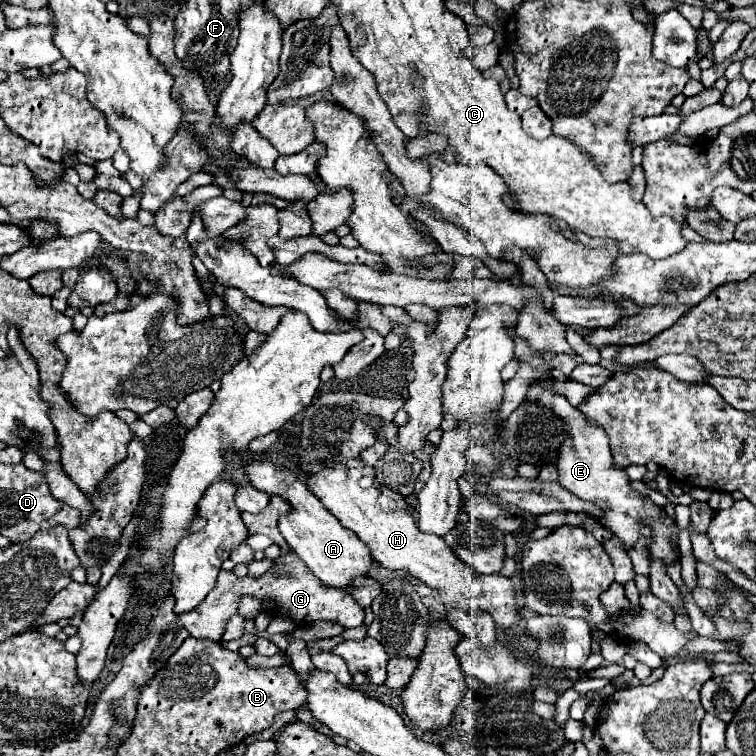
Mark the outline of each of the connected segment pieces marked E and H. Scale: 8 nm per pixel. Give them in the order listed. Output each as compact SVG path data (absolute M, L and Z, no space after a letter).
M545 372L539 376L539 380L531 386L529 394L527 394L527 400L537 400L539 404L551 408L553 412L557 412L567 424L569 424L569 440L565 440L565 444L561 444L561 456L557 460L557 466L559 466L559 484L565 486L571 494L575 494L579 500L585 500L585 502L591 502L595 506L599 506L601 510L605 510L605 520L601 520L601 524L605 524L607 528L613 530L615 536L619 536L625 544L625 548L633 546L639 538L639 520L641 518L647 518L655 530L655 536L651 540L651 558L657 556L657 560L661 558L665 564L679 558L671 546L671 530L675 524L663 514L657 512L655 504L641 496L639 492L635 492L631 486L629 486L629 478L625 474L625 470L615 470L613 468L613 460L611 460L611 452L609 452L609 438L605 436L605 432L599 428L599 426L591 426L587 422L587 418L577 410L573 408L565 396L561 394L555 394L551 390L543 390L539 386L539 382L543 380L549 380L551 376Z
M349 460L349 464L331 464L323 472L309 478L309 490L323 502L327 510L331 510L345 528L353 530L369 548L369 554L375 562L385 568L405 570L409 576L427 582L433 588L439 588L441 602L445 608L457 604L467 612L489 612L501 632L507 632L513 624L519 622L515 590L509 578L499 574L479 574L463 560L453 556L453 550L445 544L441 536L425 534L419 530L413 510L407 500L389 490L387 486L379 486L373 468L365 468L361 460Z

